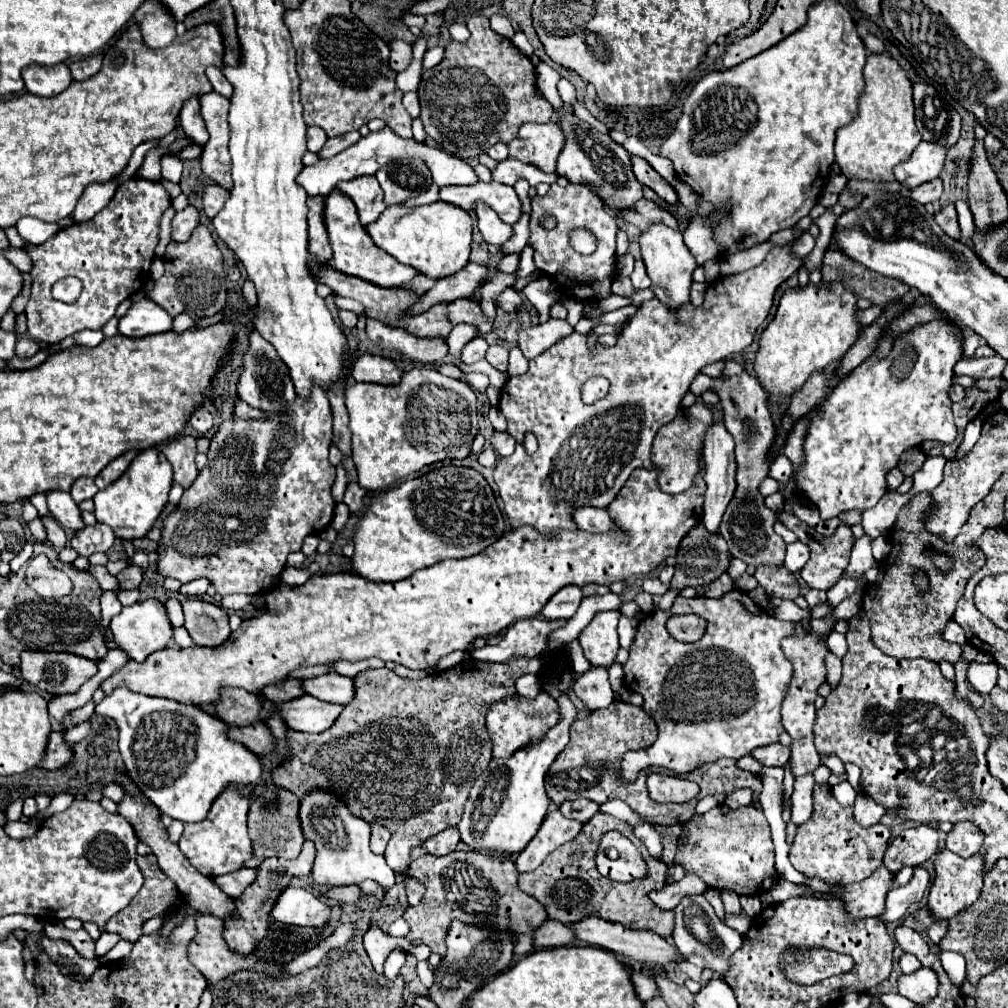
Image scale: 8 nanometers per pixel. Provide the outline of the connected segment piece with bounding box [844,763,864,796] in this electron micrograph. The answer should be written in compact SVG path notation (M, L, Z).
M846 763L845 770L847 774L847 781L854 787L856 793L858 796L864 795L863 790L861 789L861 786L859 785L859 779L860 779L860 769L851 763Z

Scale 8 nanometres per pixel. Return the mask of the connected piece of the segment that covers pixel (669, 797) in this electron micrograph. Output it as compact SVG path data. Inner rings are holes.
M651 773L647 777L647 789L657 803L685 803L697 797L697 783L681 777L669 777L663 773Z

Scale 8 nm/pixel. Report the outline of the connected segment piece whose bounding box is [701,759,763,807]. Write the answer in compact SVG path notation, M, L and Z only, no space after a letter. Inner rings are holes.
M719 759L719 763L709 763L709 767L701 769L701 797L705 797L705 795L717 795L717 793L731 795L733 791L743 789L743 787L747 787L747 789L753 791L753 805L759 807L759 795L761 795L761 789L763 789L761 777L753 775L749 771L739 769L735 759Z

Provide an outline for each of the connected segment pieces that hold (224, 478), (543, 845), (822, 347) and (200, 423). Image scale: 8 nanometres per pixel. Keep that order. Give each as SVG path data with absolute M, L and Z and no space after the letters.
M315 387L309 401L297 397L291 407L295 407L295 425L289 419L279 419L275 413L263 413L237 399L231 433L229 423L223 423L211 439L205 469L199 471L193 485L183 493L177 509L163 521L157 565L161 575L175 577L181 583L207 577L213 581L219 595L263 595L281 579L287 555L301 551L303 539L309 533L321 533L331 525L335 509L335 501L331 497L335 467L329 463L333 435L331 405L325 391Z
M559 809L547 813L545 821L541 823L541 829L537 831L537 837L533 837L533 841L529 841L527 849L517 855L517 859L515 859L517 869L533 871L535 867L539 867L545 861L545 857L553 849L571 841L579 833L581 827L583 827L583 823L563 817L563 813Z
M823 285L787 289L779 301L777 313L761 333L759 351L755 357L755 377L771 395L773 403L791 397L813 373L821 373L831 363L837 363L857 339L861 325L855 319L857 297L843 285L825 289Z
M197 407L189 419L189 423L201 433L201 435L209 435L213 429L213 415L205 409L205 407Z

